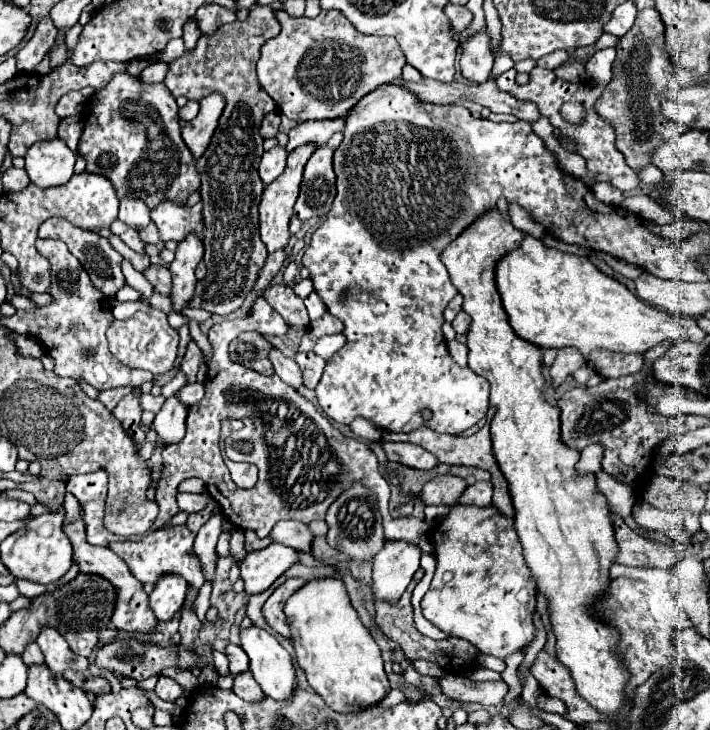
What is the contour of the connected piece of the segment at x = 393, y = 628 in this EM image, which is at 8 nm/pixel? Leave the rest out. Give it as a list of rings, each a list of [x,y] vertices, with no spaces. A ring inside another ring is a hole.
[[[420,569],[416,575],[414,575],[414,579],[412,579],[412,583],[408,585],[408,589],[404,591],[404,595],[396,601],[396,603],[376,603],[374,607],[376,607],[376,623],[378,623],[378,627],[380,627],[380,631],[388,637],[388,639],[392,639],[392,641],[396,641],[400,647],[402,647],[402,651],[404,651],[404,655],[410,659],[410,661],[414,661],[414,659],[426,659],[426,661],[432,661],[432,663],[438,663],[442,669],[446,669],[448,673],[454,673],[454,667],[462,667],[462,669],[466,669],[468,667],[468,661],[476,661],[476,657],[478,657],[478,649],[472,645],[472,643],[468,643],[468,641],[464,641],[464,639],[444,639],[444,641],[434,641],[434,639],[428,639],[428,637],[424,637],[418,629],[416,629],[416,625],[414,625],[414,609],[412,609],[412,605],[410,605],[410,595],[412,595],[412,589],[416,587],[416,583],[422,579],[422,575],[424,575],[424,569]]]

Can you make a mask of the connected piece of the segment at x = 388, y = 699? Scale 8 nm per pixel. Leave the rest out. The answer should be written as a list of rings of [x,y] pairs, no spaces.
[[[391,689],[389,694],[379,703],[381,707],[393,707],[407,699],[405,694],[400,689]]]

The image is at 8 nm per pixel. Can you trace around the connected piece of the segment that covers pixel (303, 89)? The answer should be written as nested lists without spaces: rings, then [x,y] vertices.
[[[274,9],[276,19],[282,27],[280,35],[268,41],[262,47],[262,57],[258,61],[258,81],[262,89],[276,101],[278,111],[296,123],[304,123],[310,119],[332,119],[348,113],[356,101],[364,95],[372,93],[380,85],[396,81],[402,75],[402,67],[406,65],[406,57],[396,39],[390,37],[368,37],[356,33],[348,21],[344,21],[342,13],[322,11],[318,17],[290,17],[288,13]]]

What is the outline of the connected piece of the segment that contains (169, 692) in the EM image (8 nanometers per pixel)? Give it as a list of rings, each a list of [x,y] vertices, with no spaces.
[[[160,677],[156,683],[156,695],[164,701],[176,701],[178,697],[190,697],[190,691],[182,689],[174,679],[170,677]]]

